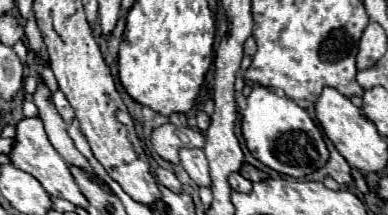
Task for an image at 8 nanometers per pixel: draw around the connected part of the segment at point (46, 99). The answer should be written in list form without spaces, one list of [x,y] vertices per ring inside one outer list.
[[[44,82],[38,84],[38,90],[34,94],[34,104],[38,106],[40,110],[40,120],[44,124],[44,130],[52,142],[52,146],[58,150],[58,154],[68,162],[68,164],[74,164],[74,166],[80,166],[80,168],[86,168],[86,170],[92,170],[88,160],[74,148],[74,142],[70,140],[68,132],[66,132],[66,124],[64,120],[58,116],[58,112],[54,110],[54,104],[50,102],[50,90],[46,88]]]

